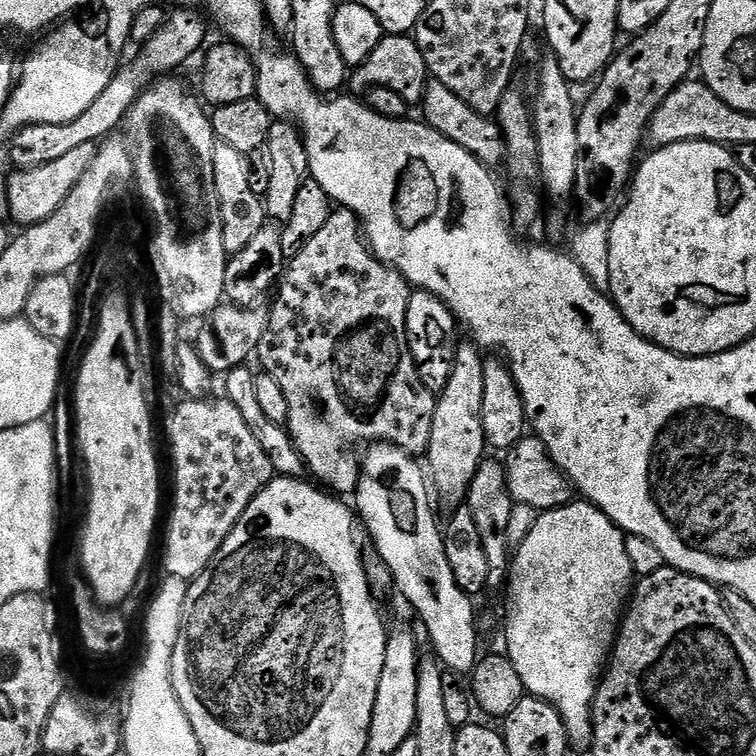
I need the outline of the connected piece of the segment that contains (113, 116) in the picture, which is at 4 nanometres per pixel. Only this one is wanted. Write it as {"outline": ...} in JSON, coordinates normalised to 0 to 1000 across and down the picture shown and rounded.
{"outline":[[[233,11],[224,20],[222,26],[214,34],[204,50],[198,50],[184,65],[185,69],[175,81],[165,83],[155,95],[153,102],[124,130],[124,136],[114,151],[103,151],[98,161],[86,164],[37,164],[25,171],[11,196],[11,206],[16,210],[16,222],[49,222],[61,220],[61,214],[73,214],[74,210],[93,204],[102,193],[127,190],[139,183],[147,181],[155,173],[153,169],[165,163],[169,148],[177,140],[177,135],[208,106],[221,102],[231,90],[238,90],[259,67],[263,70],[271,62],[270,52],[275,48],[275,32],[269,15],[258,11]]]}

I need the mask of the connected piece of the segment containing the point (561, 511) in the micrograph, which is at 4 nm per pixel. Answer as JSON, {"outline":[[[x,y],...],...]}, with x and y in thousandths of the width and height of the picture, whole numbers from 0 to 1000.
{"outline":[[[753,664],[741,672],[730,672],[726,677],[710,681],[706,701],[696,706],[696,712],[681,726],[675,741],[675,750],[669,758],[669,779],[672,778],[672,806],[667,810],[667,852],[675,876],[680,876],[680,886],[685,886],[685,897],[690,897],[694,917],[710,921],[713,926],[728,929],[738,939],[743,955],[751,967],[751,983],[758,991],[783,988],[783,925],[788,921],[788,907],[796,893],[796,885],[806,872],[815,851],[815,837],[820,829],[823,811],[828,804],[828,795],[839,776],[839,763],[833,749],[833,737],[828,733],[827,704],[796,675],[791,675],[776,664]]]}

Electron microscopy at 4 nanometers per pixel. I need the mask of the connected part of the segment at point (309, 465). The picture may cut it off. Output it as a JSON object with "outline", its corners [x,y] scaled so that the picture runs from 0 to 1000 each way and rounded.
{"outline":[[[446,274],[440,279],[439,287],[431,294],[431,299],[426,299],[426,304],[421,304],[421,310],[415,310],[415,315],[410,315],[410,320],[405,320],[405,325],[399,325],[394,337],[380,345],[376,364],[370,366],[368,380],[358,393],[358,397],[361,396],[360,407],[353,409],[354,430],[347,442],[347,452],[339,459],[339,471],[341,478],[344,476],[345,484],[349,485],[345,488],[353,497],[362,500],[368,505],[368,511],[373,511],[373,521],[378,521],[378,532],[381,533],[378,565],[381,573],[386,575],[386,583],[394,601],[402,607],[406,628],[414,636],[425,635],[425,638],[418,638],[455,659],[464,657],[470,652],[476,636],[476,608],[474,603],[466,599],[471,587],[481,587],[480,590],[491,590],[496,586],[519,587],[546,606],[560,604],[566,597],[569,563],[574,563],[577,524],[569,516],[563,516],[563,511],[558,511],[558,500],[553,500],[550,480],[540,462],[537,405],[541,390],[542,377],[540,372],[528,360],[513,353],[512,349],[507,349],[505,345],[499,344],[492,337],[479,311],[476,294],[471,290],[471,284],[460,275]]]}

